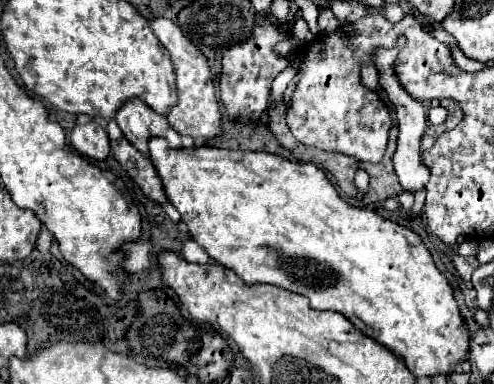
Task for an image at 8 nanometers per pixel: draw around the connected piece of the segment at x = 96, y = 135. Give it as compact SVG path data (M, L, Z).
M85 123L85 125L77 125L71 131L71 147L93 161L105 161L109 155L109 137L107 131L103 127L99 127L97 123Z

